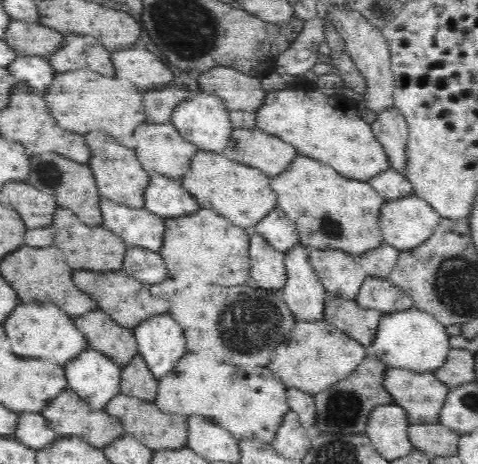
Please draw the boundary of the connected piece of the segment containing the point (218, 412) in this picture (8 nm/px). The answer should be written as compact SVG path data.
M186 354L170 373L158 378L157 396L153 403L163 412L185 417L200 415L228 430L237 439L256 438L270 443L283 418L290 411L288 387L268 366L239 368L221 364L203 354Z

